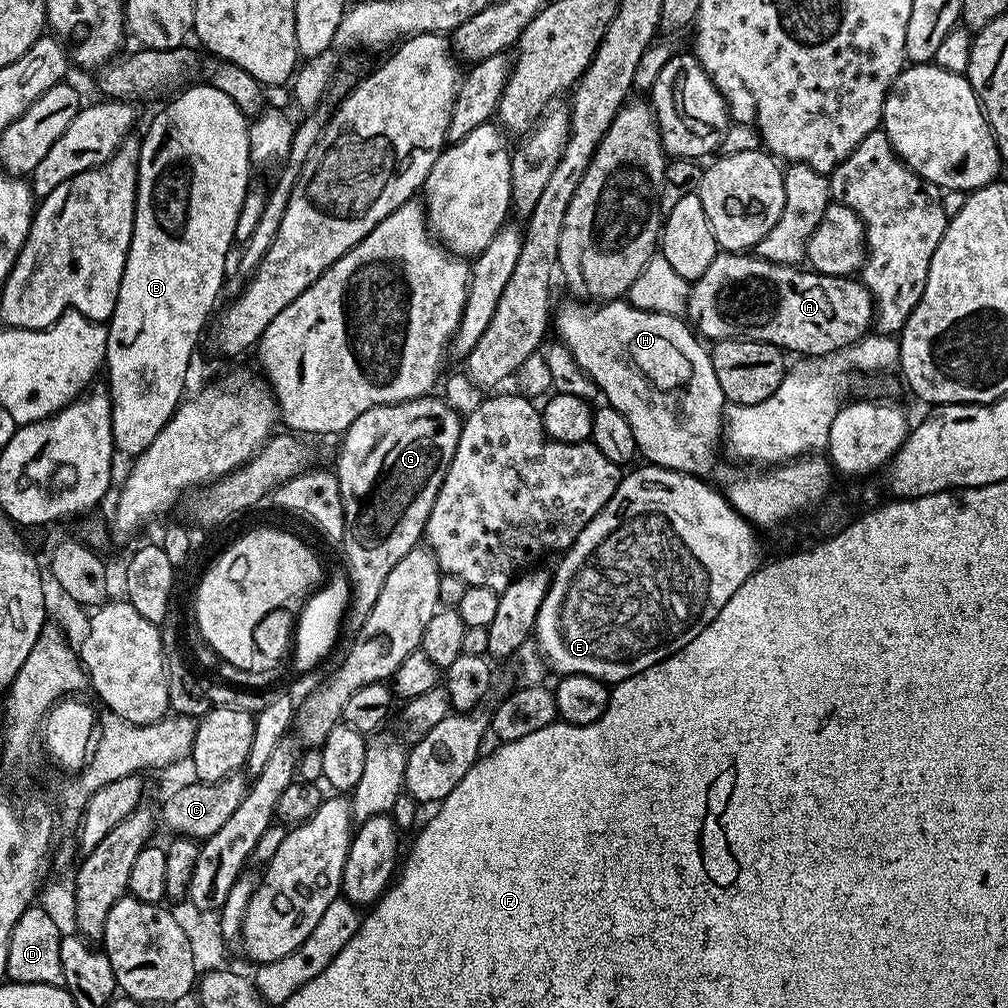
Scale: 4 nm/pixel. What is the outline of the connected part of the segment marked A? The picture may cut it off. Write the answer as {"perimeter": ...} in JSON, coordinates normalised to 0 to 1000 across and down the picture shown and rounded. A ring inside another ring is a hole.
{"perimeter":[[[715,249],[700,264],[700,272],[686,279],[681,313],[686,324],[702,339],[737,335],[767,341],[782,351],[794,349],[790,351],[795,354],[824,353],[862,332],[867,321],[867,303],[860,284],[852,277],[815,274],[794,264],[766,262],[749,252]]]}

